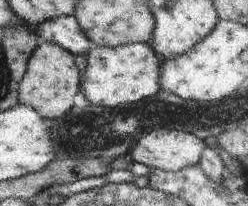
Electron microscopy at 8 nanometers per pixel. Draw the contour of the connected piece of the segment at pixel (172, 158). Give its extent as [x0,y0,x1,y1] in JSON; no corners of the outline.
[128,129,206,172]

